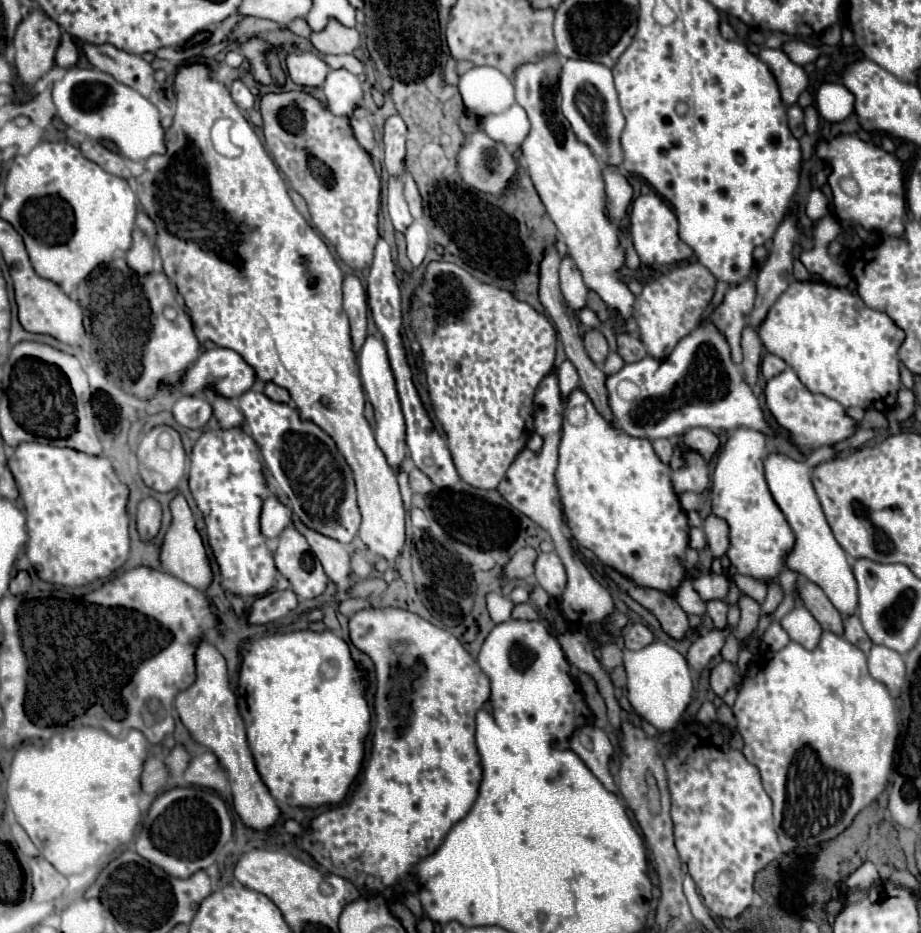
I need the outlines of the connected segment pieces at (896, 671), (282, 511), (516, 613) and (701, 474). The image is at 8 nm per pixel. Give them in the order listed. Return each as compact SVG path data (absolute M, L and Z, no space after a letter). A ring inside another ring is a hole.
M872 645L868 651L868 669L870 675L882 681L894 697L900 695L900 687L904 683L904 659L900 653L882 645Z
M272 493L264 505L260 515L260 527L266 537L278 537L284 527L292 523L292 511L288 505L284 505L276 493Z
M520 603L520 605L514 607L512 617L514 619L530 619L530 621L534 621L534 619L540 619L540 613L530 603Z
M684 451L682 459L684 459L682 469L672 471L674 491L676 493L684 493L684 491L702 493L710 481L706 459L698 451Z

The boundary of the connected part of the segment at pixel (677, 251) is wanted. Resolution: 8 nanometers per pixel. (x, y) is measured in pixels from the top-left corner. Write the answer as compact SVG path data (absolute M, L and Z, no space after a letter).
M656 193L640 195L632 201L630 209L630 237L634 243L634 249L642 263L658 263L658 265L670 265L676 261L684 261L692 255L692 249L678 237L678 221L672 209L664 203L664 199Z

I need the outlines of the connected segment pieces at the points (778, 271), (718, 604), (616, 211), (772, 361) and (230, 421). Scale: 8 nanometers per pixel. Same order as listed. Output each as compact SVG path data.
M786 215L774 233L774 239L772 239L774 247L772 247L764 267L756 275L758 295L756 295L754 311L750 317L750 325L758 327L762 323L762 319L766 317L766 311L770 309L770 305L774 305L778 295L782 295L782 291L786 291L786 287L794 281L792 247L794 247L796 235L798 235L798 229L796 229L794 221L790 219L790 215Z
M714 599L714 601L708 601L706 607L708 607L708 615L710 615L712 621L714 621L714 627L722 629L722 627L726 625L726 611L728 611L728 605L726 605L724 601Z
M616 167L604 169L604 181L606 181L606 195L608 195L608 215L614 221L620 221L626 215L626 209L632 201L632 187L624 179L624 175L618 173Z
M768 353L768 355L762 359L762 365L760 365L760 371L762 371L762 375L764 375L766 379L776 377L776 375L782 373L784 369L786 369L786 363L784 363L780 357L772 355L772 353Z
M212 397L212 407L214 407L214 415L218 417L222 429L230 429L230 427L236 427L242 423L242 415L228 399Z

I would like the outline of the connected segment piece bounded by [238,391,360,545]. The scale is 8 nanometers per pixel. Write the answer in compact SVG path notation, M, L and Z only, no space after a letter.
M246 391L238 397L238 405L246 417L246 425L252 433L254 441L258 443L258 447L262 451L262 459L264 459L268 473L272 475L278 489L288 497L294 515L308 529L312 529L320 535L326 535L326 537L336 539L336 541L346 543L346 545L352 543L356 533L358 533L358 527L360 527L360 511L356 505L356 485L354 485L352 471L348 469L346 459L336 449L336 443L332 441L332 437L326 435L312 421L300 421L298 411L294 407L290 407L286 403L274 403L264 393Z

